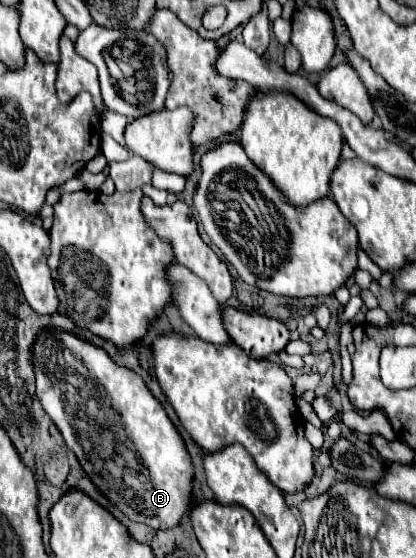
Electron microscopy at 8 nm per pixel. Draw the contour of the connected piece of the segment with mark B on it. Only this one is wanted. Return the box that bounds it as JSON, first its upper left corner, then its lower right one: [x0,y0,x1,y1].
[33,330,193,530]

